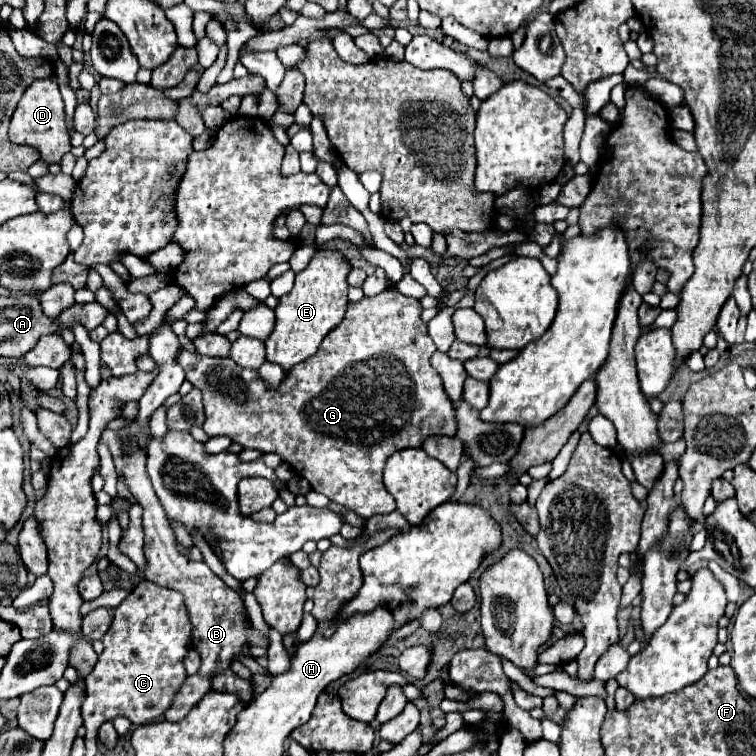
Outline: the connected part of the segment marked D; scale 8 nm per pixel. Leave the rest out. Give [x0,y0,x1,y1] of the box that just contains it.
[10,77,70,163]

